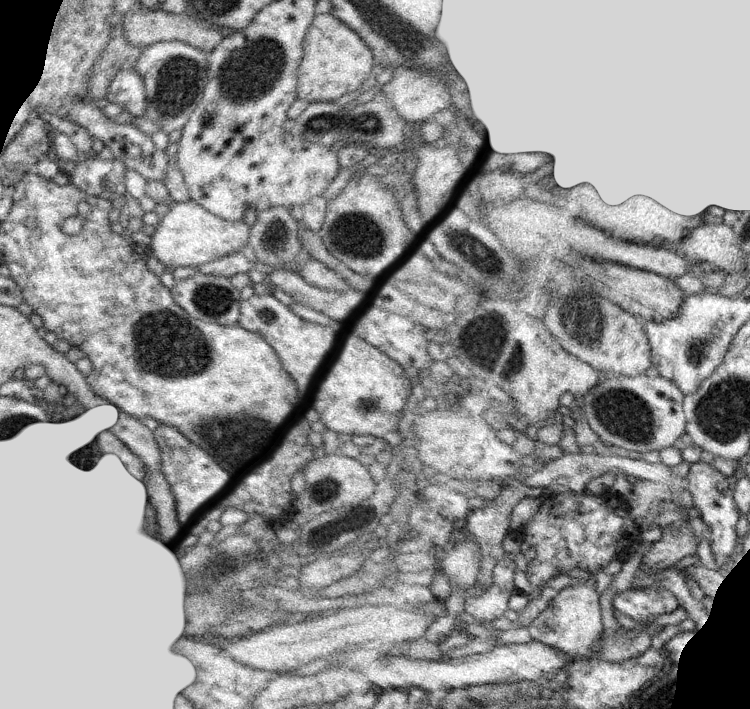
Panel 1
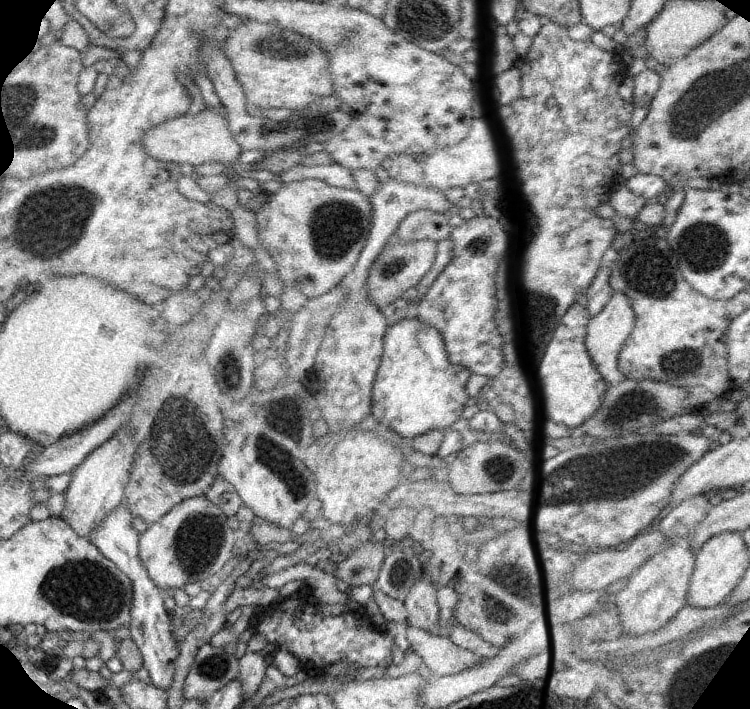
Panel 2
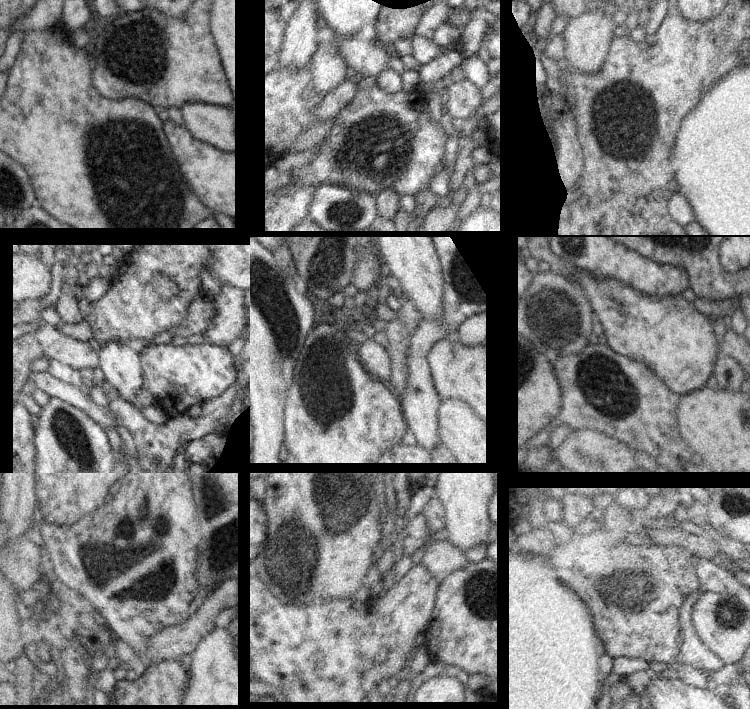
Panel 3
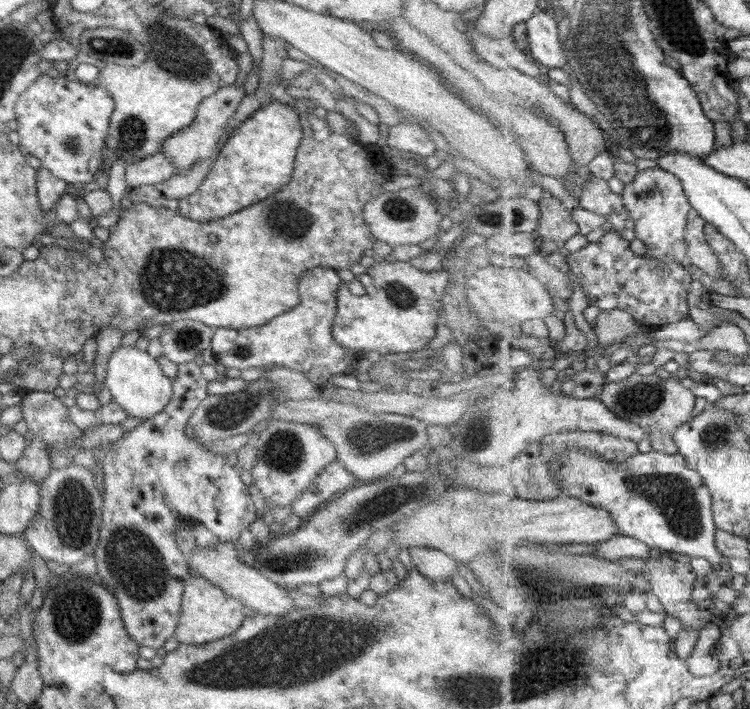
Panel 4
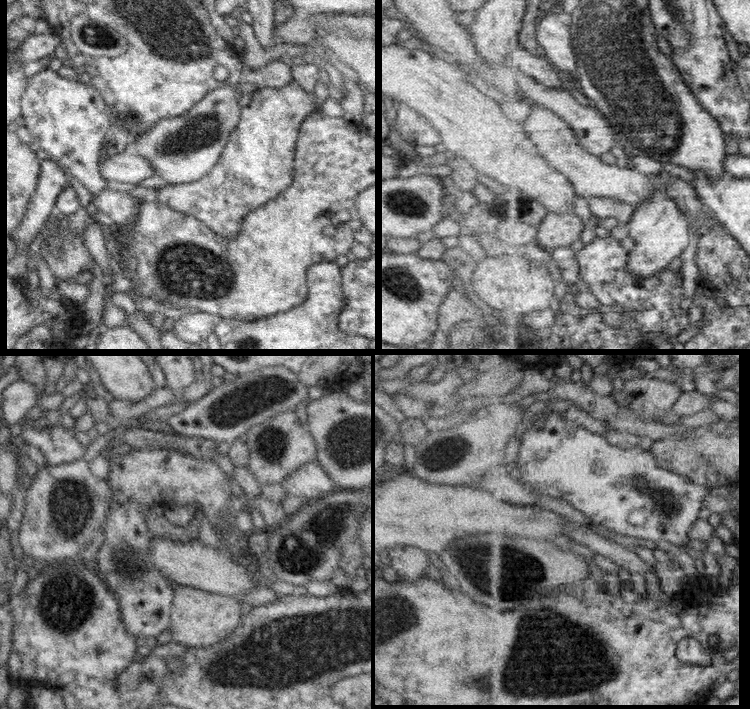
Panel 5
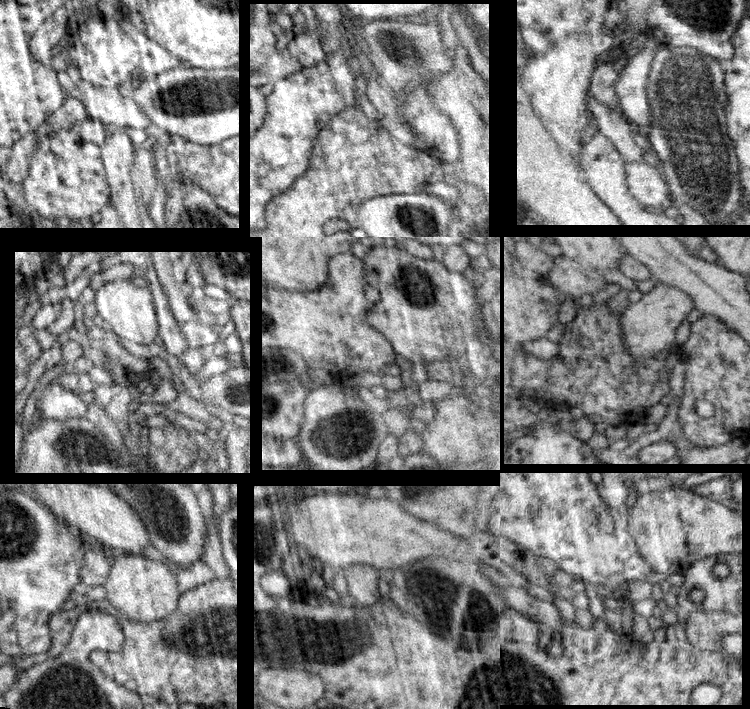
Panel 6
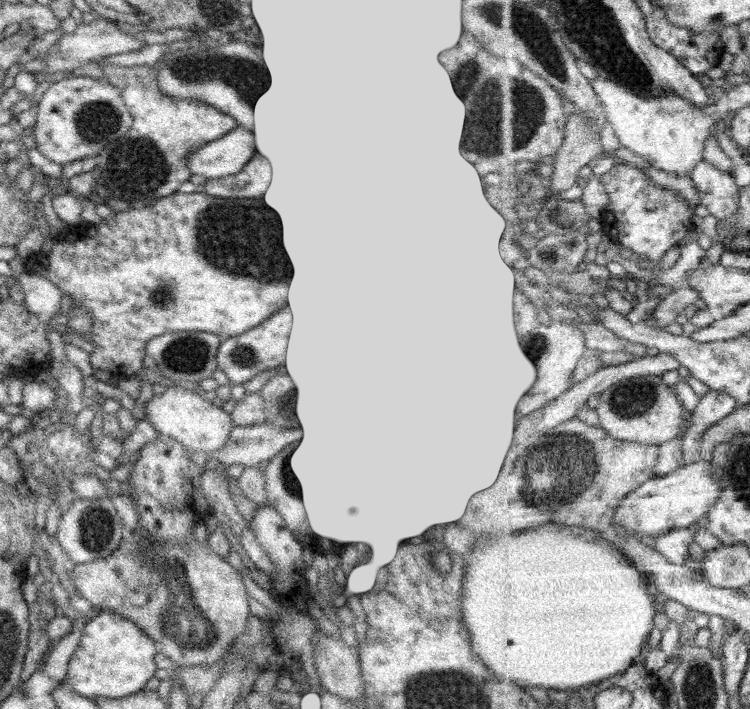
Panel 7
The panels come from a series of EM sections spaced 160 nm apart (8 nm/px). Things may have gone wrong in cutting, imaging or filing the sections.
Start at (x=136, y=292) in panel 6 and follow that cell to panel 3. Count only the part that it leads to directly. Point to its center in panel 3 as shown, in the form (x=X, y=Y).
(x=464, y=484)

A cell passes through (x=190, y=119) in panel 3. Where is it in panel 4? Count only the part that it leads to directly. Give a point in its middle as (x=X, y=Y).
(x=152, y=170)

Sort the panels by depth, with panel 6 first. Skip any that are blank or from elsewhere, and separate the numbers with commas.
6, 5, 4, 1, 2, 7, 3

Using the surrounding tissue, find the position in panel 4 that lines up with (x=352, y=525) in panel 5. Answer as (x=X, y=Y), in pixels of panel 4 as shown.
(x=356, y=524)

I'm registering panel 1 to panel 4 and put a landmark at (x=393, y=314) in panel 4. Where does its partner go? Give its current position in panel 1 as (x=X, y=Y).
(x=358, y=386)

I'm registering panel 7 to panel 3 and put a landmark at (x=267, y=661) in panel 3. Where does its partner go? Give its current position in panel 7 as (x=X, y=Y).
(x=255, y=697)

